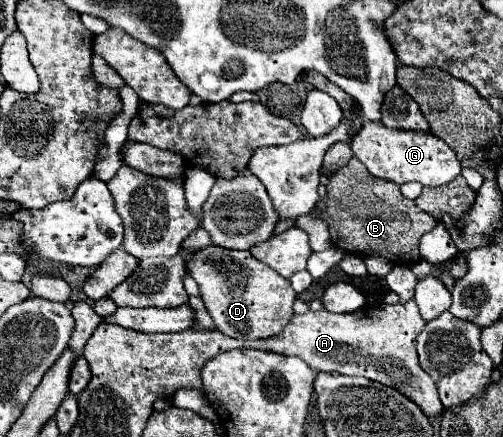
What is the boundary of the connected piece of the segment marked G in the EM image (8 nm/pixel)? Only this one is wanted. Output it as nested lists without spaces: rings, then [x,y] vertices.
[[[364,121],[360,133],[356,133],[350,147],[354,151],[354,157],[358,157],[374,177],[380,177],[398,185],[408,181],[418,181],[426,187],[438,187],[438,185],[450,183],[462,171],[462,165],[456,153],[448,149],[440,137],[424,131],[416,131],[416,133],[392,131],[382,123]]]

